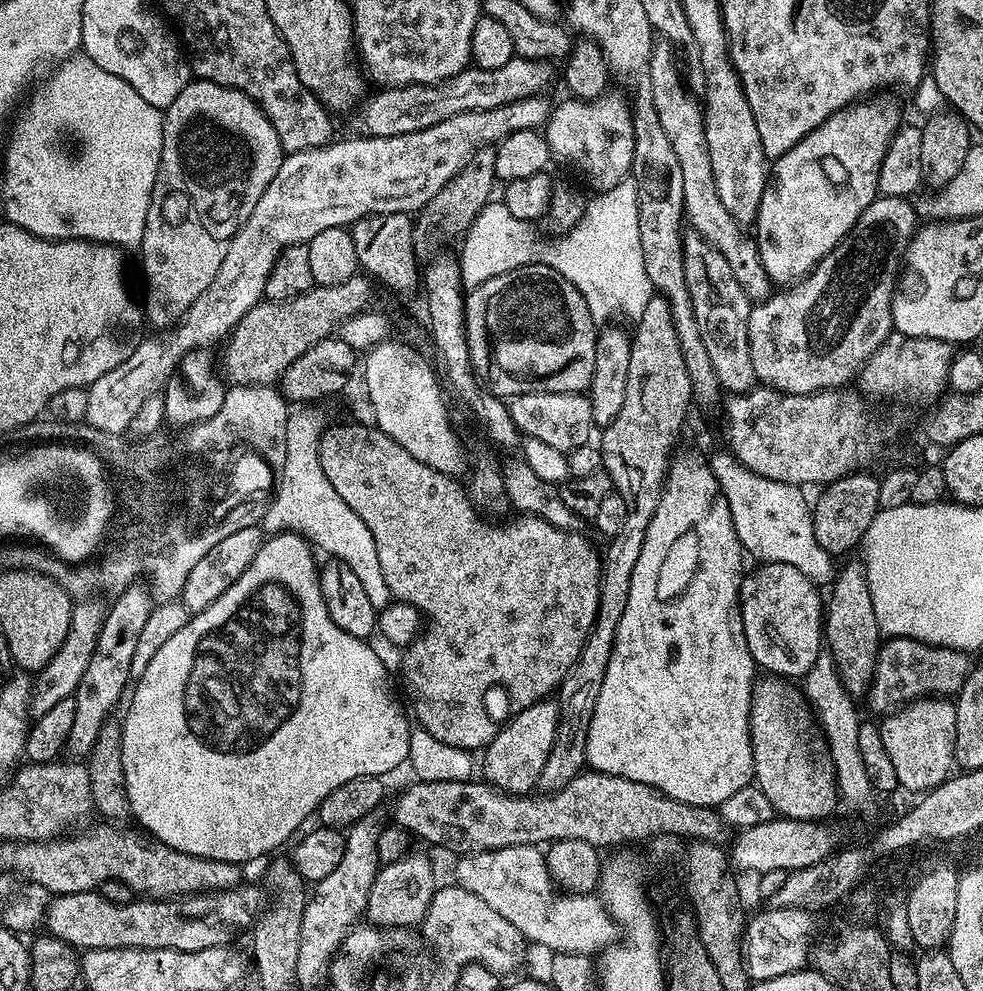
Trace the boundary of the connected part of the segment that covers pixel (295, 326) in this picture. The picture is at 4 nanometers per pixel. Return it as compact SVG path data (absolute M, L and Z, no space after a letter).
M357 274L341 285L314 286L293 300L264 300L254 305L228 333L223 345L222 372L226 380L228 375L227 383L232 386L275 385L294 358L302 358L310 346L329 339L343 320L371 305L368 303L372 300L372 287L373 281L367 275Z

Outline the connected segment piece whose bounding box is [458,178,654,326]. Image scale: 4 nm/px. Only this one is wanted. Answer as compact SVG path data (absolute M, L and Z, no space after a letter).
M631 178L618 182L614 190L606 190L593 195L587 201L584 213L579 222L569 232L557 235L556 240L539 240L531 223L519 220L506 210L502 202L489 202L478 214L478 218L468 227L462 243L459 245L458 261L461 270L461 282L465 289L471 290L482 286L490 278L527 264L545 264L562 274L582 294L586 306L597 326L604 326L607 320L615 316L629 316L634 322L646 310L646 302L654 294L650 278L646 274L646 262L642 258L642 238L638 238L638 194L636 184Z

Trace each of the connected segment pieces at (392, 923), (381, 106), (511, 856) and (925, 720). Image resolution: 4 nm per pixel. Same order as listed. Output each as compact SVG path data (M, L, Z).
M405 851L404 855L383 865L377 872L368 895L367 923L378 928L411 928L419 925L428 913L432 895L438 887L436 872L426 853L412 851Z
M516 55L510 62L506 62L506 66L498 66L498 70L469 66L439 84L407 84L402 88L380 90L377 96L369 100L367 97L363 101L359 109L359 131L366 136L410 134L426 130L446 118L454 118L454 114L494 110L510 102L541 95L552 80L549 68L545 61L523 59Z
M535 844L506 846L489 852L470 852L459 857L456 864L455 883L470 894L478 894L486 906L498 910L506 922L510 922L524 937L525 941L549 948L549 953L565 952L595 957L610 945L617 943L618 925L600 901L599 895L587 892L565 892L557 888L548 872L545 853Z
M925 696L911 701L903 708L887 713L879 721L879 726L882 742L903 791L925 794L953 775L956 705L951 699Z

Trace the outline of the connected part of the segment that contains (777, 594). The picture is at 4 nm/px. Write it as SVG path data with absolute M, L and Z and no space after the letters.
M761 563L740 582L740 617L757 669L781 678L803 678L822 653L824 604L810 577L794 566Z

